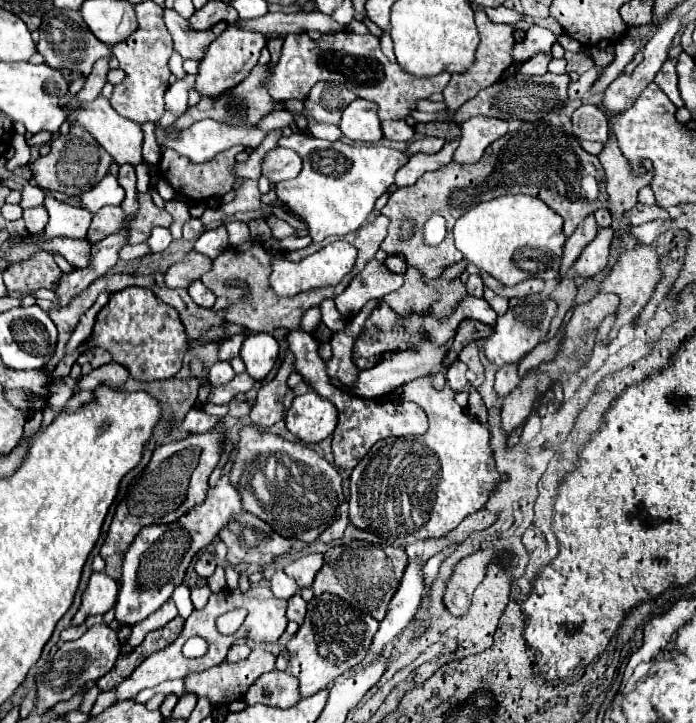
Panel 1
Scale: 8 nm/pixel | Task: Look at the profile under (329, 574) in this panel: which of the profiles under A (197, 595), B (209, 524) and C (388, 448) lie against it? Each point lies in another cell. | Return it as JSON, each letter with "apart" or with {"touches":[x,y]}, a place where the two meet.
{"A":"apart","B":"apart","C":{"touches":[395,545]}}

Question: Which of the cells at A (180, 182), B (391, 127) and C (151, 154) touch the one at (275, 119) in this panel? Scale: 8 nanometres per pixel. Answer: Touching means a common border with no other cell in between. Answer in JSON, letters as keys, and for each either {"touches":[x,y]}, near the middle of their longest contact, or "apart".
{"A":{"touches":[205,161]},"B":"apart","C":{"touches":[154,137]}}

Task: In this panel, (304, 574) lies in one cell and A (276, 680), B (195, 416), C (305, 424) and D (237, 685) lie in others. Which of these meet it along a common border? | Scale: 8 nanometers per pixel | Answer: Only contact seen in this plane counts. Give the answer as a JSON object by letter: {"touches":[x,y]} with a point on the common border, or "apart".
{"A":"apart","B":"apart","C":"apart","D":"apart"}

